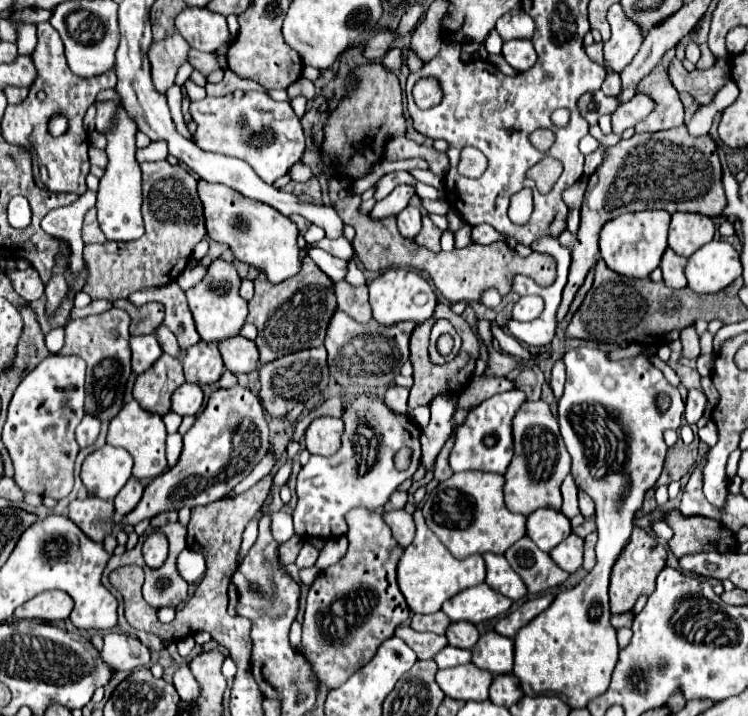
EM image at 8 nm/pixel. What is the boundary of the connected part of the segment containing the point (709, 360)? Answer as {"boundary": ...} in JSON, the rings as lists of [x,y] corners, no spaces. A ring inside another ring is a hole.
{"boundary":[[[699,355],[696,360],[697,371],[701,377],[710,376],[713,369],[713,355]]]}

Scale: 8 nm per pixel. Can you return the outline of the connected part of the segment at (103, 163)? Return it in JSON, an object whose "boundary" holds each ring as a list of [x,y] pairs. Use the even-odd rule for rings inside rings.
{"boundary":[[[90,146],[88,155],[91,165],[97,165],[103,169],[106,168],[108,163],[108,157],[105,150],[97,149],[93,146]]]}

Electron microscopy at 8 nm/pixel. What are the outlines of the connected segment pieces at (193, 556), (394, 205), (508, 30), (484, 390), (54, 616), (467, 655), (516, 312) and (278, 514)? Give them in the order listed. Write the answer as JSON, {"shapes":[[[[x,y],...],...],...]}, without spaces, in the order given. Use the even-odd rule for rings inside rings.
{"shapes":[[[[183,549],[177,557],[177,571],[181,573],[181,577],[187,583],[193,583],[193,581],[201,579],[201,575],[205,573],[205,559],[197,551]]],[[[399,185],[389,197],[385,197],[383,201],[379,201],[379,203],[375,203],[375,207],[371,209],[371,215],[373,215],[373,219],[387,219],[387,217],[393,217],[393,215],[399,215],[405,207],[407,207],[407,203],[409,203],[409,199],[415,195],[415,189],[413,187],[409,187],[409,185]]],[[[513,9],[503,17],[499,17],[497,31],[503,37],[503,41],[531,39],[535,33],[535,21],[523,9]]],[[[483,375],[473,377],[469,387],[457,399],[455,411],[457,409],[473,409],[473,407],[481,405],[485,399],[489,399],[489,397],[493,397],[497,393],[509,391],[509,389],[515,389],[515,383],[507,381],[503,377],[483,377]]],[[[45,591],[15,611],[17,619],[65,621],[73,609],[73,599],[63,591]]],[[[447,645],[445,649],[441,649],[435,657],[435,663],[439,669],[447,669],[447,667],[457,667],[457,665],[465,665],[471,661],[471,651],[467,649],[459,649],[459,647],[451,647]]],[[[521,297],[519,303],[513,307],[513,319],[533,321],[541,315],[541,309],[543,309],[541,297]]],[[[271,511],[269,517],[271,517],[271,533],[273,533],[275,541],[279,541],[279,543],[289,541],[293,537],[291,515],[285,511]]]]}

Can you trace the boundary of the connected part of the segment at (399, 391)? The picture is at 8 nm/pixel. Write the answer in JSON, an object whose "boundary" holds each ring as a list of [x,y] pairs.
{"boundary":[[[389,385],[385,393],[385,403],[395,411],[395,413],[407,413],[407,397],[409,389],[399,387],[399,385]]]}

